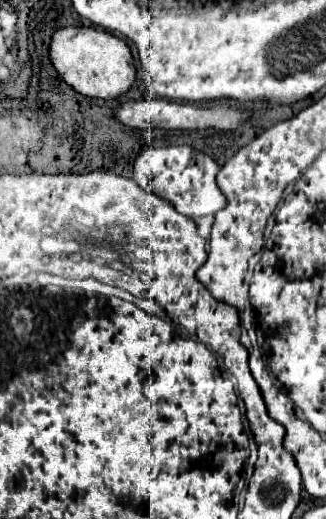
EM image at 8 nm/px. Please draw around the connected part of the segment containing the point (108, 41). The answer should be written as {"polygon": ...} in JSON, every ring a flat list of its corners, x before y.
{"polygon":[[62,27,52,35,50,59,64,81,86,97,118,99,128,93,136,83,136,67,128,45,94,27]]}

